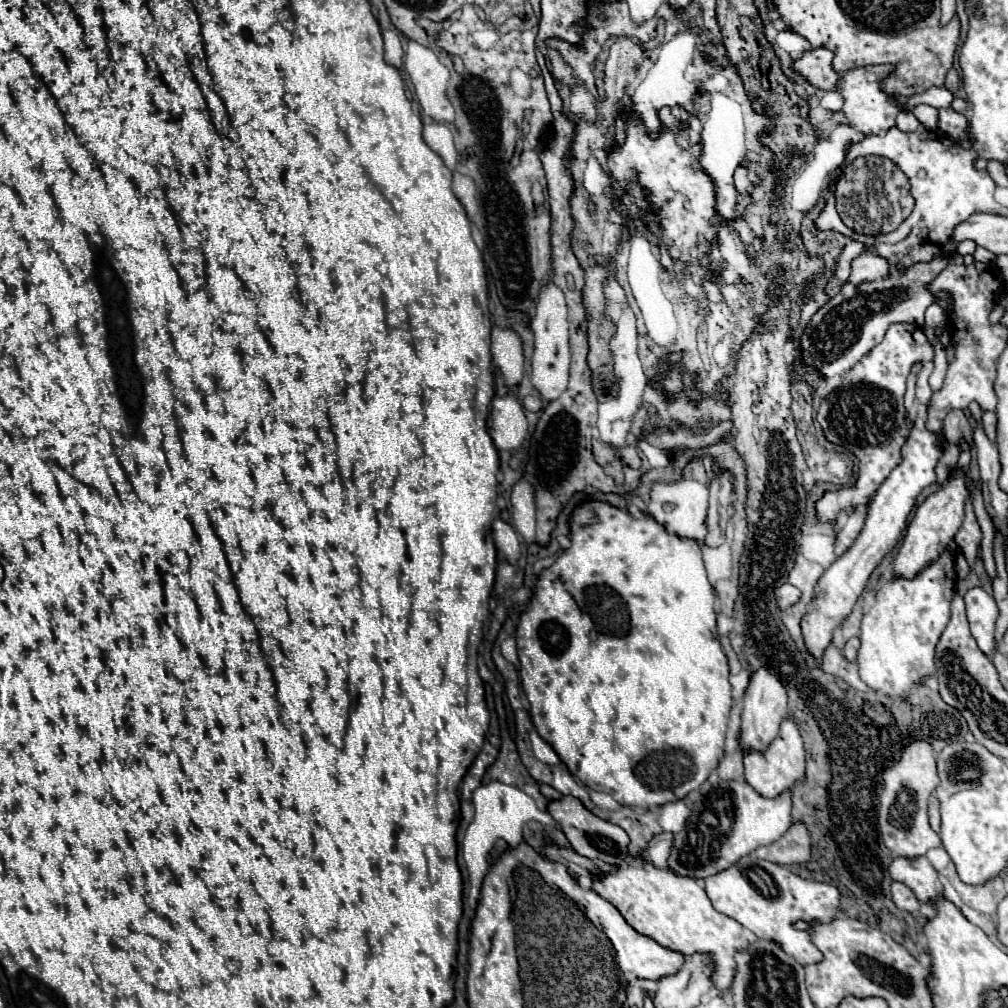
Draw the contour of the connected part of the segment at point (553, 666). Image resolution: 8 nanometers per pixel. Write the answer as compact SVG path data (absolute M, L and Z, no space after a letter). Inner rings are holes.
M584 502L580 504L576 510L574 510L574 518L572 518L572 526L570 526L570 540L571 546L568 550L564 550L564 554L553 563L550 569L545 569L538 577L538 584L536 584L536 590L534 590L534 596L528 604L528 608L520 614L520 620L518 620L518 626L516 626L516 644L518 644L518 658L520 658L520 682L522 682L522 688L526 692L526 698L530 702L530 716L532 716L532 722L538 730L538 734L554 748L554 752L558 754L558 758L562 760L562 764L570 770L570 774L580 780L586 788L590 790L598 790L598 792L606 792L610 796L614 796L614 800L622 806L630 806L630 808L656 808L656 806L664 806L664 804L670 804L670 802L676 802L676 800L682 800L686 798L692 790L698 790L702 786L702 782L710 776L710 772L718 766L720 758L724 756L724 736L726 736L726 728L728 728L728 716L730 716L730 706L732 706L732 698L730 698L730 684L728 684L728 660L726 660L726 654L722 652L722 646L718 642L718 634L716 634L716 610L714 610L714 588L710 586L708 582L708 576L706 576L706 570L704 570L704 562L702 562L702 552L698 548L698 544L694 544L692 540L684 540L680 536L670 536L662 524L658 524L656 520L652 520L650 516L644 516L642 520L634 520L626 510L618 510L606 502Z

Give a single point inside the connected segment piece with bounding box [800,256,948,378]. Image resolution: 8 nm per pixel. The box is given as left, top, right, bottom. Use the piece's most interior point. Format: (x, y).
(850, 324)

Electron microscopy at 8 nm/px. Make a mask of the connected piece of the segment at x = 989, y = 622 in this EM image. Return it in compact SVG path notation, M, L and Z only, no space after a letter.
M980 586L968 590L964 594L964 602L966 602L966 612L968 612L970 632L976 638L978 648L986 656L990 656L996 648L996 642L994 642L994 622L998 618L996 602Z

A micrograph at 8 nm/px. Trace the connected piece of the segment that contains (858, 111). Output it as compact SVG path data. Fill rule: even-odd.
M880 64L880 66L864 66L854 68L842 76L838 82L838 90L844 96L844 108L842 114L848 118L850 126L864 134L886 134L886 130L896 126L896 116L906 104L904 96L890 96L882 90L882 82L892 74L894 66Z

